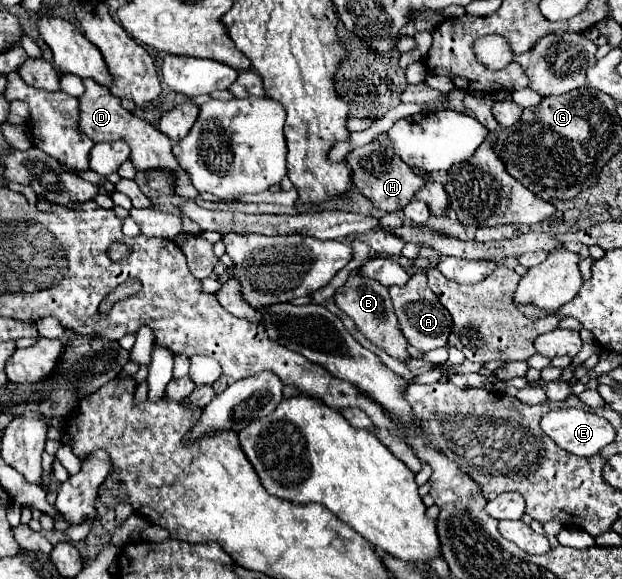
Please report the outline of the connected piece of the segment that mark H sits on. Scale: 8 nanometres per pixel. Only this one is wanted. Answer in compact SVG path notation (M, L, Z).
M371 141L367 143L365 147L359 147L359 149L353 149L349 155L347 155L347 163L353 171L353 183L355 187L377 207L377 209L383 209L387 213L393 213L393 211L399 211L403 209L413 197L415 193L425 185L429 183L433 177L431 173L425 173L425 175L417 175L413 173L413 169L409 165L403 163L403 159L391 149L391 147L383 147L379 145L377 141Z

